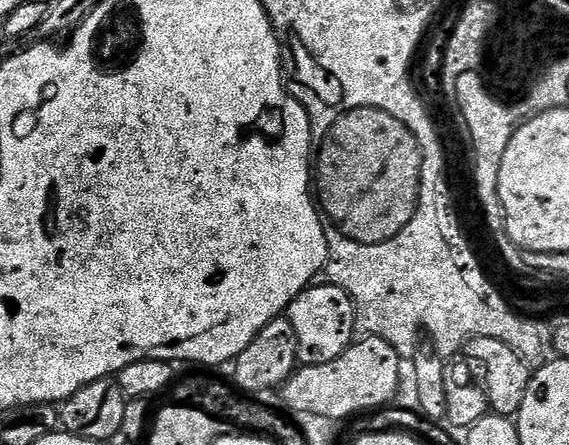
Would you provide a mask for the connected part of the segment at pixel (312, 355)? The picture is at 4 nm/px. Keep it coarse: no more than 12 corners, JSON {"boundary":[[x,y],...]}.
{"boundary":[[313,283],[288,307],[304,366],[354,343],[350,294]]}

